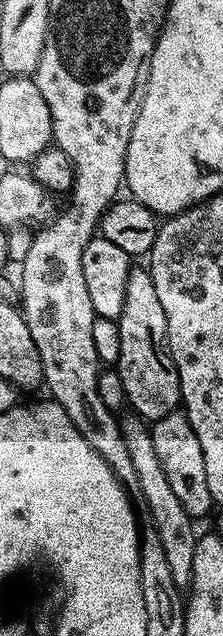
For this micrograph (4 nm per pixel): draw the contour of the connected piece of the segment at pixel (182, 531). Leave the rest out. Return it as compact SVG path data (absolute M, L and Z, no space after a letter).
M137 415L122 417L120 424L124 443L128 446L128 455L132 458L132 467L136 470L137 490L150 511L151 524L158 532L160 545L164 547L164 555L168 559L168 568L172 570L172 579L176 579L176 587L183 591L189 590L192 579L192 558L196 556L196 543L200 536L194 530L195 518L184 511L184 503L176 499L172 487L168 483L168 475L164 475L164 467L160 467L160 459L156 459L156 447L152 443L151 426Z

